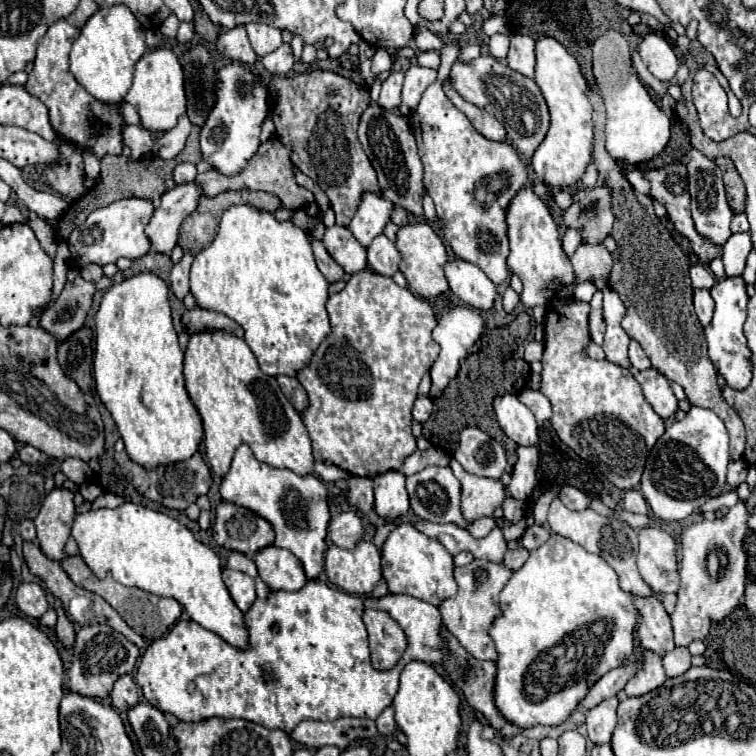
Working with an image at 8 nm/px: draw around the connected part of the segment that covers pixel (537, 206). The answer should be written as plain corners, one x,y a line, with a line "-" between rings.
523,189
517,193
507,209
507,227
509,227
509,245
511,253
507,265
511,271
523,281
521,301
525,307
547,307
555,297
555,291
549,289
549,283
557,279
561,285
571,285
575,281
575,273
569,257
561,249
561,237
557,225
547,209
547,205
533,193
533,189

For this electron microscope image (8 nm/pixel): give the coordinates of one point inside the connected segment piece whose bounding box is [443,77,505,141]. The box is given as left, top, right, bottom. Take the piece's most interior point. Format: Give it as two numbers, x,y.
487,125

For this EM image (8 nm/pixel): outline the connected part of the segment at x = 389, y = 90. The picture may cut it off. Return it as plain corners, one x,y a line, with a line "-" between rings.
393,71
387,77
387,81
383,81
381,95
377,99
377,103
383,109
397,109
401,105
401,83
403,83
403,73
401,71

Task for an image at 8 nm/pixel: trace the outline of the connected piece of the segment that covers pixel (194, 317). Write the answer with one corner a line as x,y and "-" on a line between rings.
201,307
185,309
185,313
183,313
183,325
185,325
187,333
203,331
203,329
223,329
227,333
233,333
235,337
243,337
245,335
243,327
237,325
227,315
215,313
215,311
207,311
207,309
201,309

